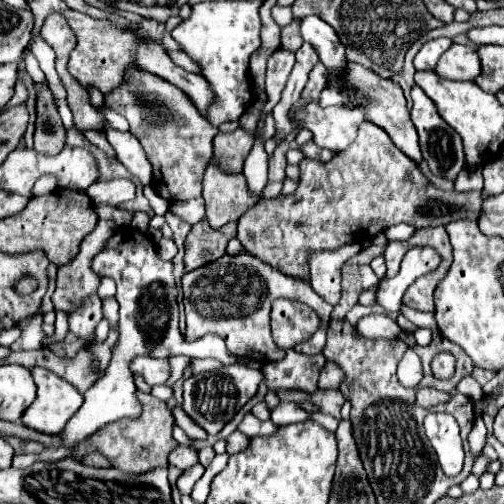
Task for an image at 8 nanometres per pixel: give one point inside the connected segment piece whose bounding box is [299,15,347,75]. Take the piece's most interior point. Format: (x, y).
(332, 54)

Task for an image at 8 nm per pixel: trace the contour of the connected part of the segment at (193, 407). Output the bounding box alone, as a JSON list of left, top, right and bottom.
[183,363,261,435]

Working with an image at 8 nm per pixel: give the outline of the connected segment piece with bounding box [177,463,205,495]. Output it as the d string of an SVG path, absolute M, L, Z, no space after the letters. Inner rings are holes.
M195 465L195 467L191 467L191 469L185 469L181 475L179 475L179 479L177 479L177 489L179 489L179 493L181 495L189 495L191 493L191 489L193 489L193 485L197 483L197 479L201 477L201 473L203 473L205 469L203 469L203 465Z

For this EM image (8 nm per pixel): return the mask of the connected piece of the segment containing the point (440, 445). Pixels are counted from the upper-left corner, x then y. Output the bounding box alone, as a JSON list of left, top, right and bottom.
[425,413,463,477]

